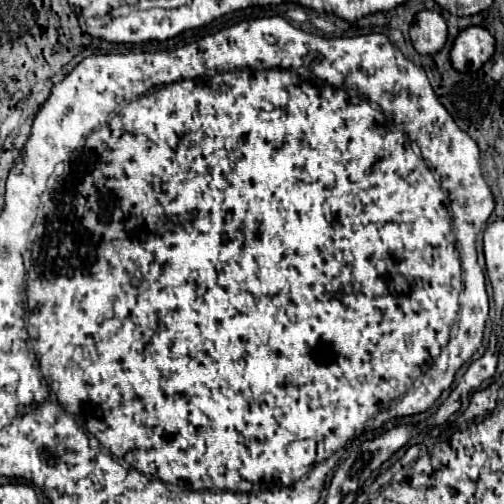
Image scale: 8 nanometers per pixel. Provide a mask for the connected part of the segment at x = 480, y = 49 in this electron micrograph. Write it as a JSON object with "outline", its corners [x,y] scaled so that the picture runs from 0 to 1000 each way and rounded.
{"outline":[[[931,52],[911,63],[895,95],[895,127],[907,143],[950,139],[982,99],[982,75],[954,52]]]}

